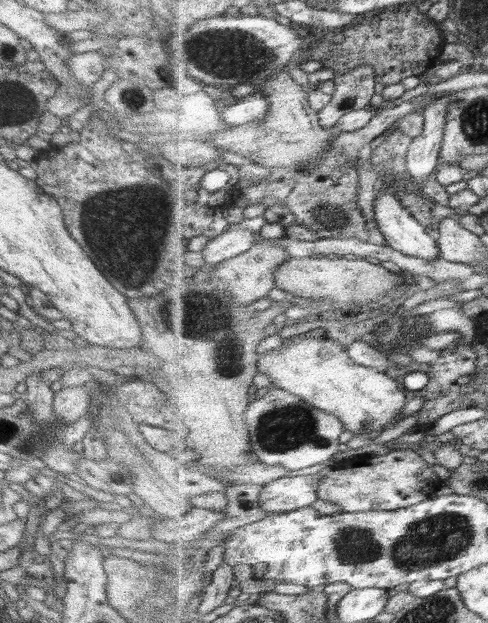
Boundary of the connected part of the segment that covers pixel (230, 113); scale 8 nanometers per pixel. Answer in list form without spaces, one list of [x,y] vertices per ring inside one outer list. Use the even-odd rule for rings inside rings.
[[[262,93],[247,95],[223,111],[223,120],[231,127],[238,127],[264,119],[270,109],[269,99]]]

